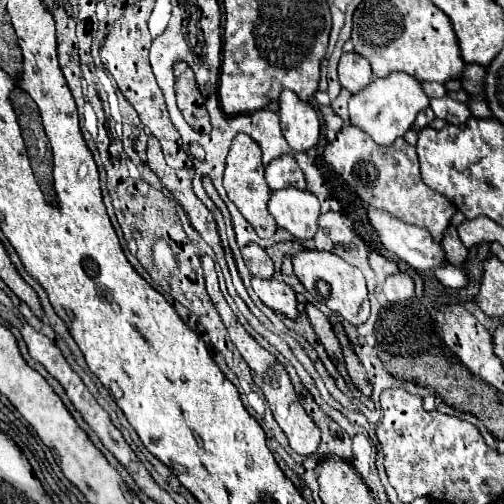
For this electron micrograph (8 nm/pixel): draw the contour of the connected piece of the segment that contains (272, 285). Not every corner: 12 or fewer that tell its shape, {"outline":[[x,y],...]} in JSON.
{"outline":[[252,278],[256,296],[272,310],[296,318],[294,290],[276,278]]}

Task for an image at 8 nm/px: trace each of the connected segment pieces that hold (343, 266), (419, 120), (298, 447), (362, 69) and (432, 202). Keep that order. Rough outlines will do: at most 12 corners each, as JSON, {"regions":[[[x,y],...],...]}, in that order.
{"regions":[[[340,256],[292,258],[304,288],[352,326],[370,316],[364,274]],[[430,108],[416,116],[412,130],[422,130],[436,116]],[[202,256],[206,290],[234,346],[296,454],[318,450],[320,430],[286,370],[238,322]],[[352,52],[338,64],[340,84],[350,94],[366,88],[368,60]],[[342,128],[324,160],[364,204],[442,240],[456,208],[416,148]]]}

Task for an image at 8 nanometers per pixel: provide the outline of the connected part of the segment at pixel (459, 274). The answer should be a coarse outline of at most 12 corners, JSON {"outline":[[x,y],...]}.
{"outline":[[444,266],[434,276],[448,288],[466,286],[462,268]]}

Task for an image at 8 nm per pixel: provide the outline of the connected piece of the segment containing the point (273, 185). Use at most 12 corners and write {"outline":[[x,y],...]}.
{"outline":[[280,156],[266,166],[270,190],[304,190],[304,174],[294,156]]}

